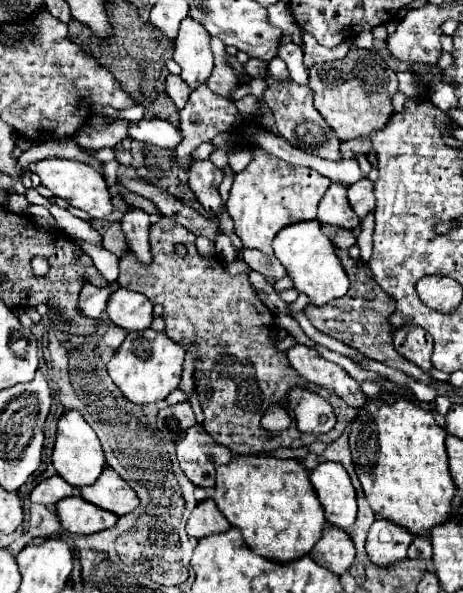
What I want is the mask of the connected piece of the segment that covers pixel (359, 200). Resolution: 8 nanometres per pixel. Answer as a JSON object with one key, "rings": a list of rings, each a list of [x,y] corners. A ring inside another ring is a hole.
{"rings":[[[360,179],[348,187],[348,201],[360,219],[374,213],[376,197],[374,197],[374,183],[370,179]]]}

